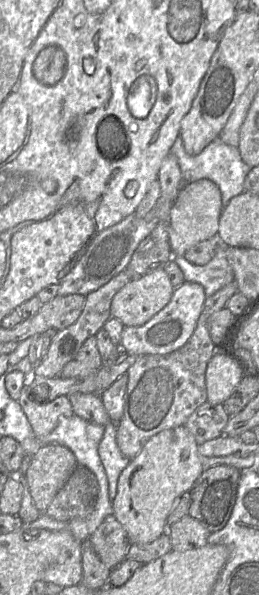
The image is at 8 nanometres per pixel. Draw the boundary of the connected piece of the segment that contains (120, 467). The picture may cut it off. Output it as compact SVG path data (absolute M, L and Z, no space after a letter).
M111 421L105 425L104 434L98 446L98 454L109 482L108 492L111 504L117 493L119 476L131 461L120 451L116 436L117 423Z

